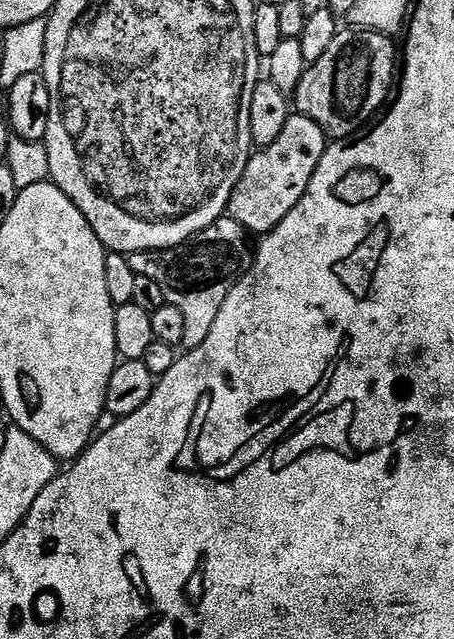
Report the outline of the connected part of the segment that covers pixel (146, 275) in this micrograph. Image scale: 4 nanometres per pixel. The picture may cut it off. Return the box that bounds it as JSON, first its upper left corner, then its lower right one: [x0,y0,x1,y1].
[127,215,254,350]

